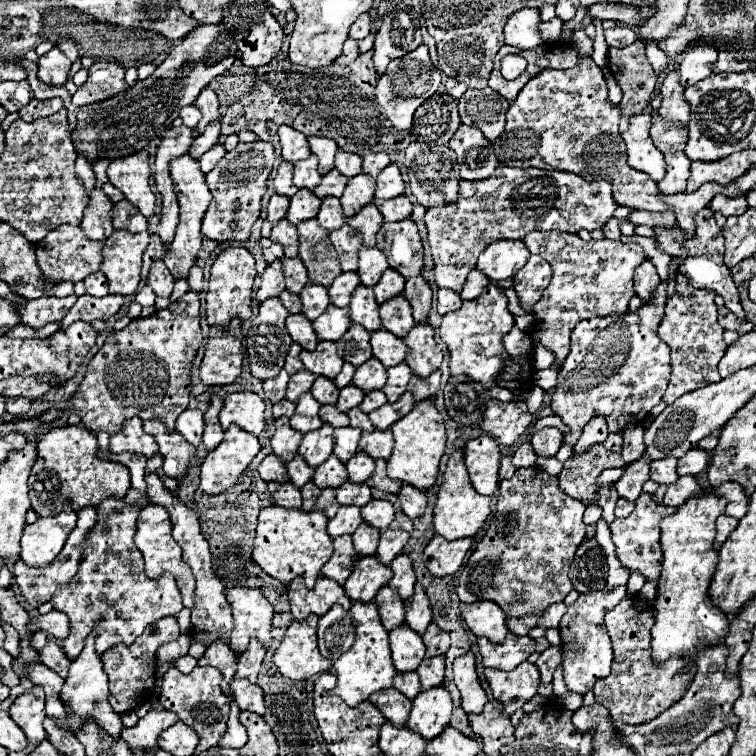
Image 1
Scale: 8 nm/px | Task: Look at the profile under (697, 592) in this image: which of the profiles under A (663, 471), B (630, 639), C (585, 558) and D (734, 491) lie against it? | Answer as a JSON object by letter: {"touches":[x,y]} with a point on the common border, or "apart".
{"A":"apart","B":{"touches":[651,645]},"C":"apart","D":{"touches":[723,496]}}

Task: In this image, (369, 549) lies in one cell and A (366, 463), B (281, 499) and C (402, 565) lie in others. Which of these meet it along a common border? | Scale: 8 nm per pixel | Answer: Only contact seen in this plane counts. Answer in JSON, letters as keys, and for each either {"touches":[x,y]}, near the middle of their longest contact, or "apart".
{"A":"apart","B":"apart","C":"apart"}

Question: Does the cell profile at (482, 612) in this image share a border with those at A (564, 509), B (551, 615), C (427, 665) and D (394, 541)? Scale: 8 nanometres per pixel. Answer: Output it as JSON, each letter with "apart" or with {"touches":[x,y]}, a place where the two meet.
{"A":{"touches":[487,599]},"B":"apart","C":"apart","D":"apart"}

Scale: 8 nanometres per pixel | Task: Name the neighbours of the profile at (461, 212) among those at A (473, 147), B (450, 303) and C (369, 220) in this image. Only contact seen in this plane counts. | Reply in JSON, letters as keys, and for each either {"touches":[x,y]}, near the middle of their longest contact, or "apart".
{"A":{"touches":[484,178]},"B":{"touches":[450,289]},"C":"apart"}

